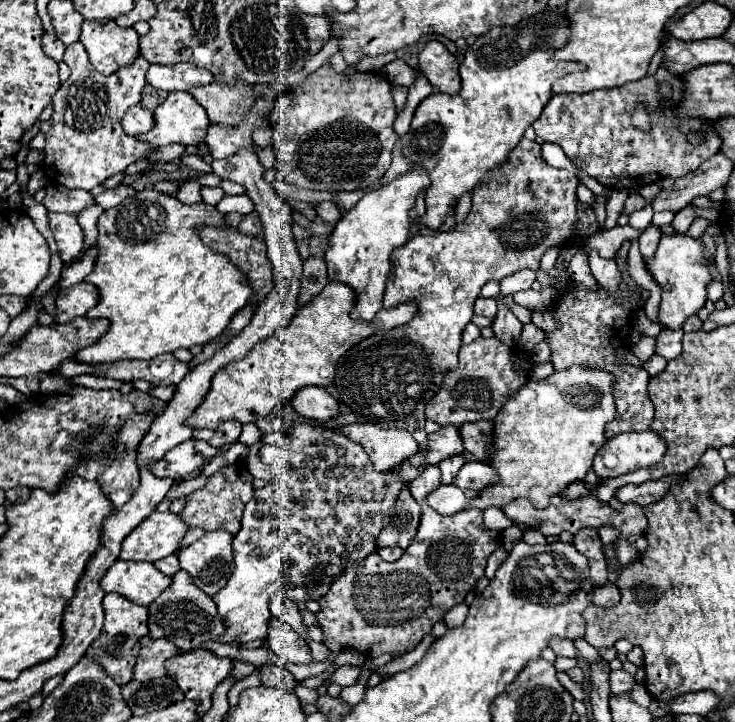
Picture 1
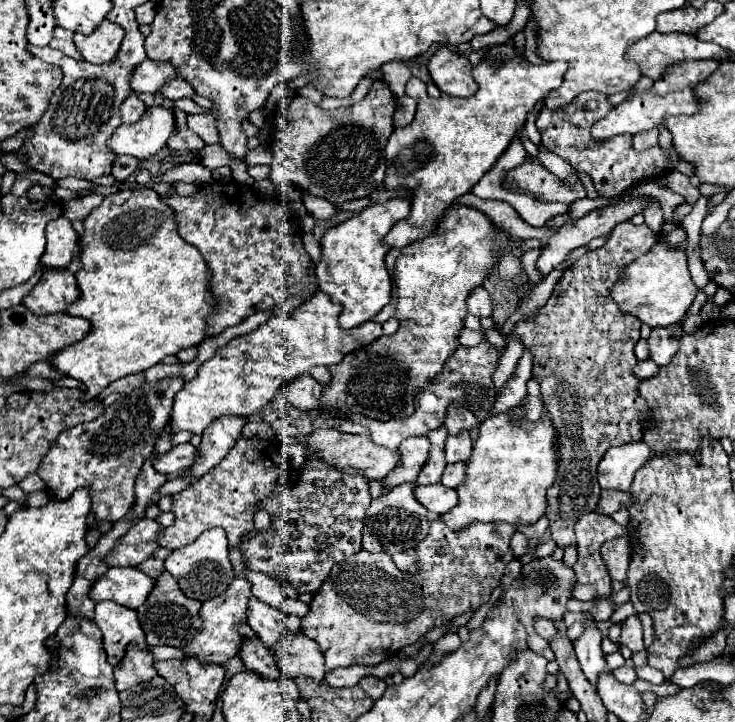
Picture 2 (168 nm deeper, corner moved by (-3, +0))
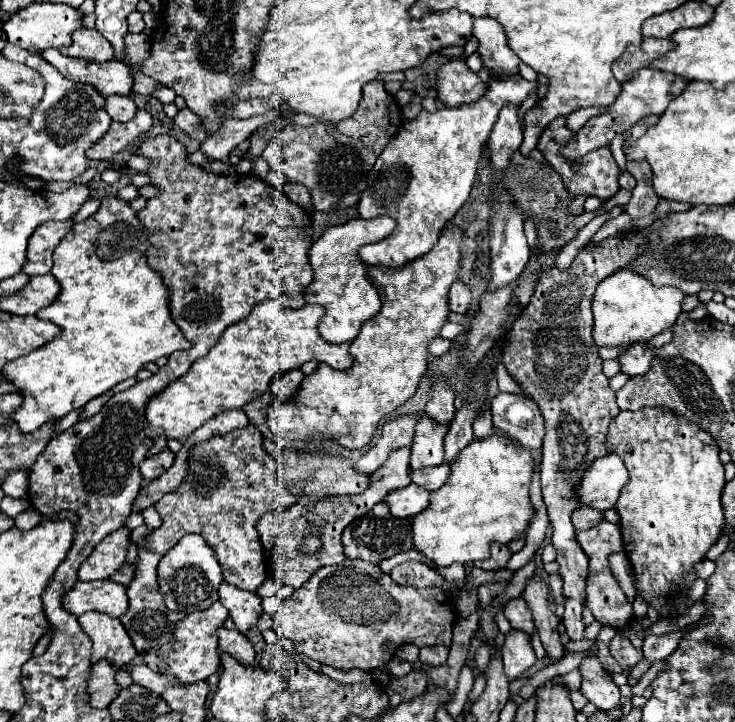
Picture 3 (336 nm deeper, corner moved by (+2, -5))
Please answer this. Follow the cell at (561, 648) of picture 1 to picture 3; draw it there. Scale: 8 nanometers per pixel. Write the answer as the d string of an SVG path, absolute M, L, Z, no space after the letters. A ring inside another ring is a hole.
M522 597L508 601L506 607L504 607L504 615L506 615L506 619L510 621L512 627L522 629L522 631L526 631L526 633L532 633L532 631L534 631L532 613L528 611L526 603L522 601Z

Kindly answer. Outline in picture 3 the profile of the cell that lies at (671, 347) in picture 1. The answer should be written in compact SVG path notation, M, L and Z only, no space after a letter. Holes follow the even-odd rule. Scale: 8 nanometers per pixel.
M640 343L640 345L632 345L622 355L618 355L618 363L622 373L630 377L644 375L650 369L650 361L654 355L656 355L656 349L646 349L646 345Z

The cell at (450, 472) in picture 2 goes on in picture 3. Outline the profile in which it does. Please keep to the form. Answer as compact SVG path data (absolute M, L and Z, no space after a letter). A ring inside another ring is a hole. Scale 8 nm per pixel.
M448 463L410 471L410 479L412 479L412 483L416 483L422 489L436 491L436 489L440 489L448 481Z

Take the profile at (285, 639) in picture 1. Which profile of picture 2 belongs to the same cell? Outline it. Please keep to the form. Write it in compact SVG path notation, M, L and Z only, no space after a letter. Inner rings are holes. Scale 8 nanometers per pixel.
M257 598L249 600L247 622L257 632L259 640L273 650L279 648L279 642L281 642L283 634L287 632L283 620L285 620L283 610L277 610L277 608L273 608L273 606L257 600Z

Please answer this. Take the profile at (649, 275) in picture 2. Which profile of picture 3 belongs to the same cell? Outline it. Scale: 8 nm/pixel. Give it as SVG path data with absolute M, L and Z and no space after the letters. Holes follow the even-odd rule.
M620 269L606 277L592 301L594 325L592 337L600 347L630 347L634 343L646 343L660 331L672 327L682 313L682 293L672 287L652 287L648 279L630 269Z

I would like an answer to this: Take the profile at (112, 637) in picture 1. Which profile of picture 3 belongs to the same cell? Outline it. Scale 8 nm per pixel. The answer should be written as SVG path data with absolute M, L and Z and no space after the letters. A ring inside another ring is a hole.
M90 611L78 617L78 623L82 631L92 641L92 655L90 661L106 659L116 667L128 665L138 651L132 645L132 639L128 637L126 629L120 625L118 619Z

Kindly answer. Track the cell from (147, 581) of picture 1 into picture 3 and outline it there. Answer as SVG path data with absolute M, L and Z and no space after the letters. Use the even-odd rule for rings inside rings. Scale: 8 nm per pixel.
M110 579L90 583L78 581L74 589L62 597L62 607L76 617L86 611L100 611L110 617L122 617L128 611L126 587Z

